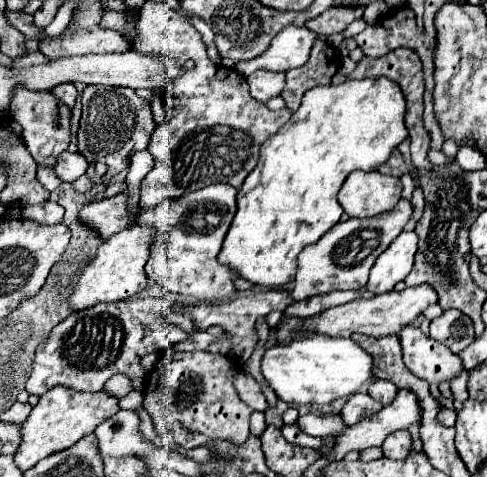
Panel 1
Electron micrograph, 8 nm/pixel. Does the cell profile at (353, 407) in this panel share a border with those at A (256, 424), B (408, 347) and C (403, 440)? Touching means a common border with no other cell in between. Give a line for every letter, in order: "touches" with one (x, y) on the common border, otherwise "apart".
A: apart
B: apart
C: apart

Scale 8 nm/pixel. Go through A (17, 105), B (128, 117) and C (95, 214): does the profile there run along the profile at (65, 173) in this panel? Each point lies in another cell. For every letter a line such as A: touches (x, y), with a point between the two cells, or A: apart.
A: touches (57, 157)
B: touches (84, 156)
C: apart

